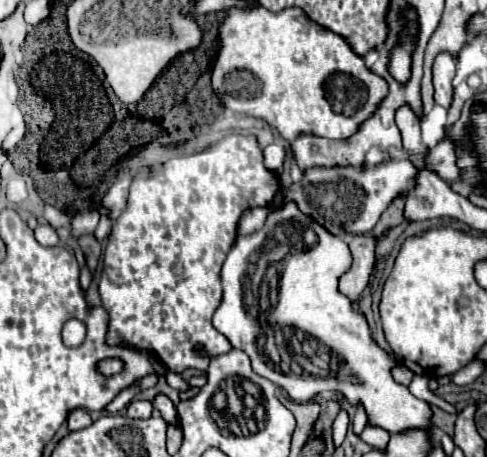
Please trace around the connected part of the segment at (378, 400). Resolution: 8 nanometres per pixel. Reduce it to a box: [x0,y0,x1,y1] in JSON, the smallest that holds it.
[212,201,432,433]

